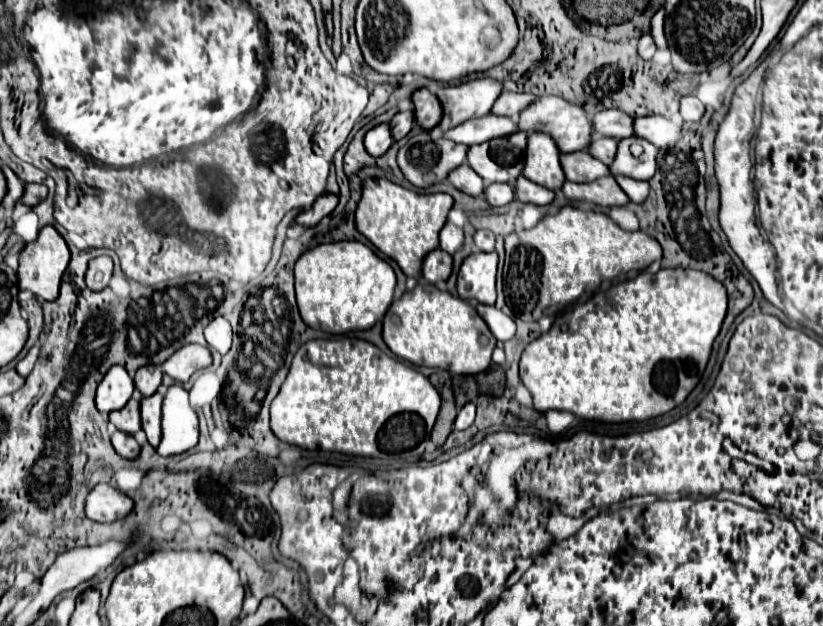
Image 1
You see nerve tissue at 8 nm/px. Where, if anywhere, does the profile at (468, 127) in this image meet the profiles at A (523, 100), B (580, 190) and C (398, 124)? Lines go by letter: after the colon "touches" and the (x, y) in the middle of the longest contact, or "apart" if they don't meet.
A: touches (501, 115)
B: apart
C: apart

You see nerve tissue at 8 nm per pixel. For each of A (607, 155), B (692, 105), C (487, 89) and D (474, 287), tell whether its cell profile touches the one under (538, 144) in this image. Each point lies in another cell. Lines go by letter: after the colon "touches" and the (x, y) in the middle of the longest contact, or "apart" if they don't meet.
A: apart
B: apart
C: apart
D: apart

